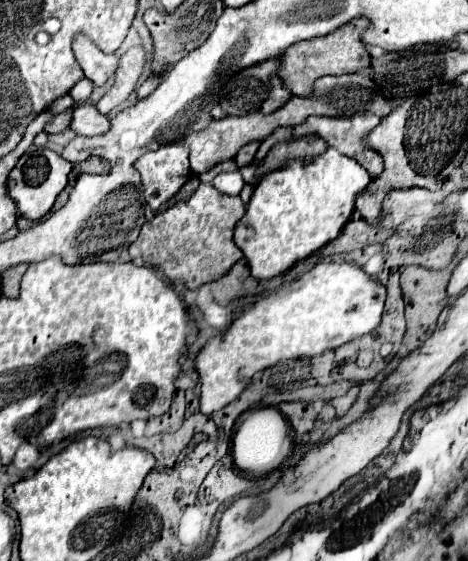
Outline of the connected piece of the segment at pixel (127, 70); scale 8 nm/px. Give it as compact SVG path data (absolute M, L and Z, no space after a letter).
M139 47L139 49L129 49L125 55L123 55L123 65L119 67L117 75L115 75L115 83L113 87L101 97L101 101L97 103L97 109L101 113L111 113L115 107L119 107L123 101L129 99L129 95L135 91L137 83L141 81L141 73L143 73L143 67L147 63L147 57L145 57L145 49Z

